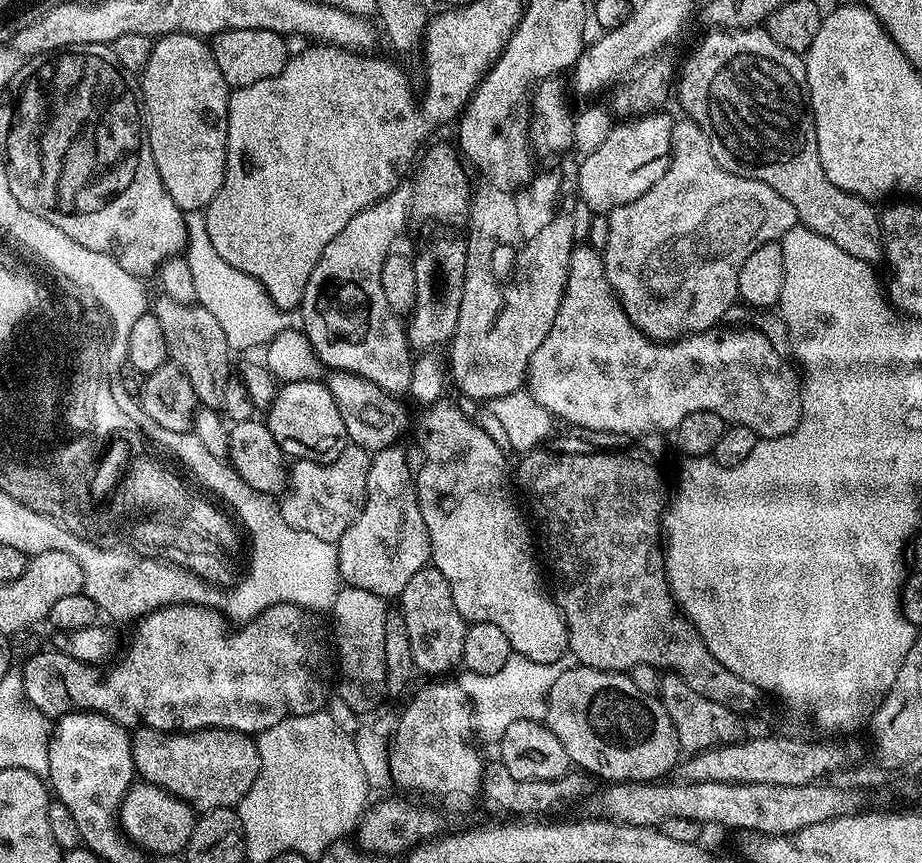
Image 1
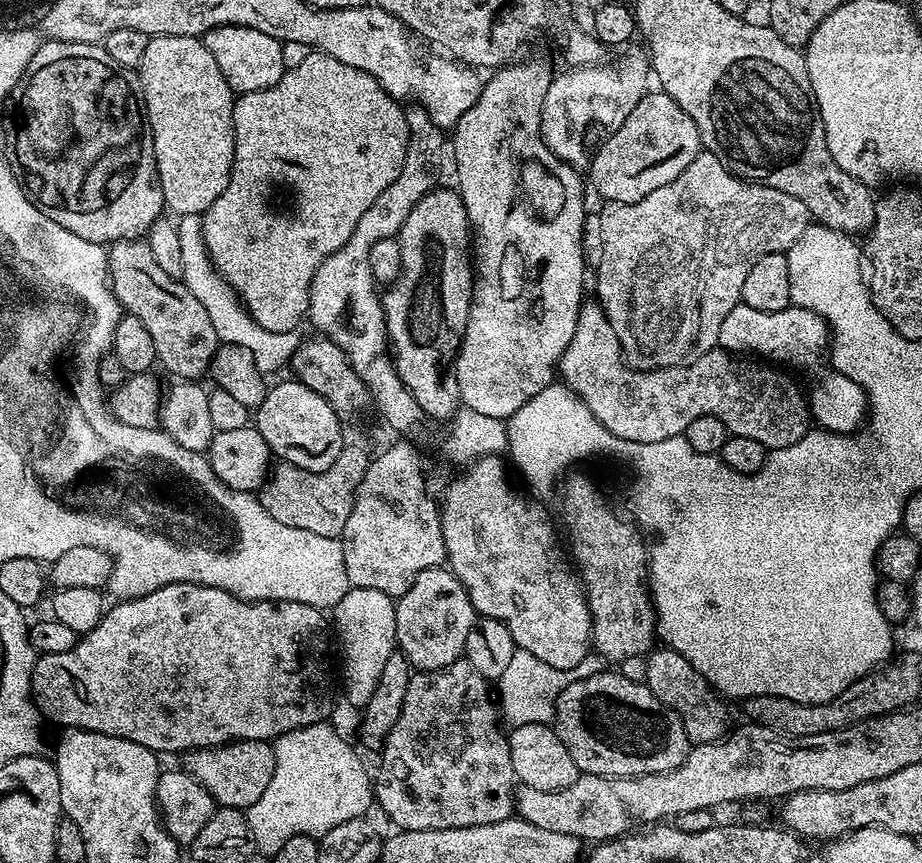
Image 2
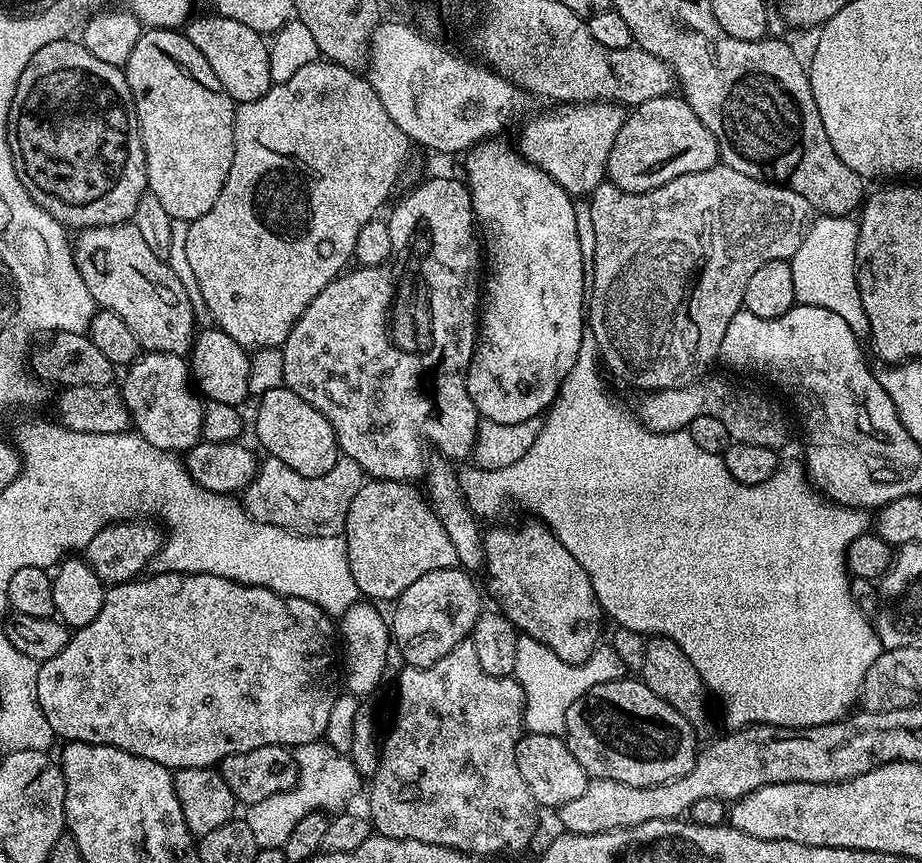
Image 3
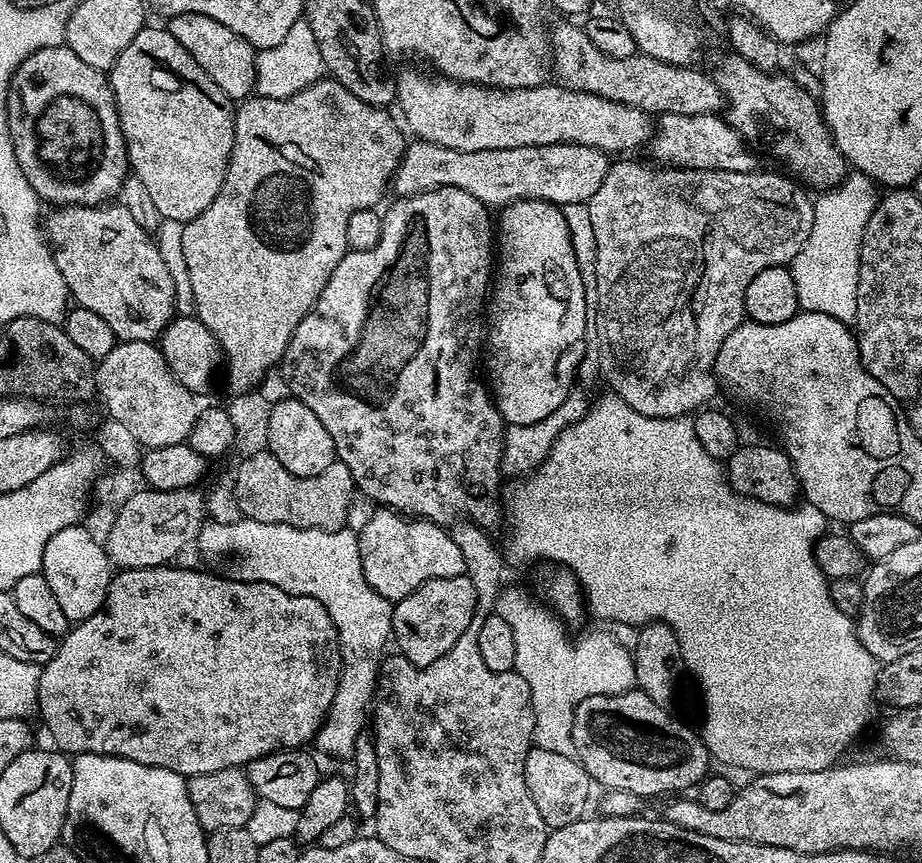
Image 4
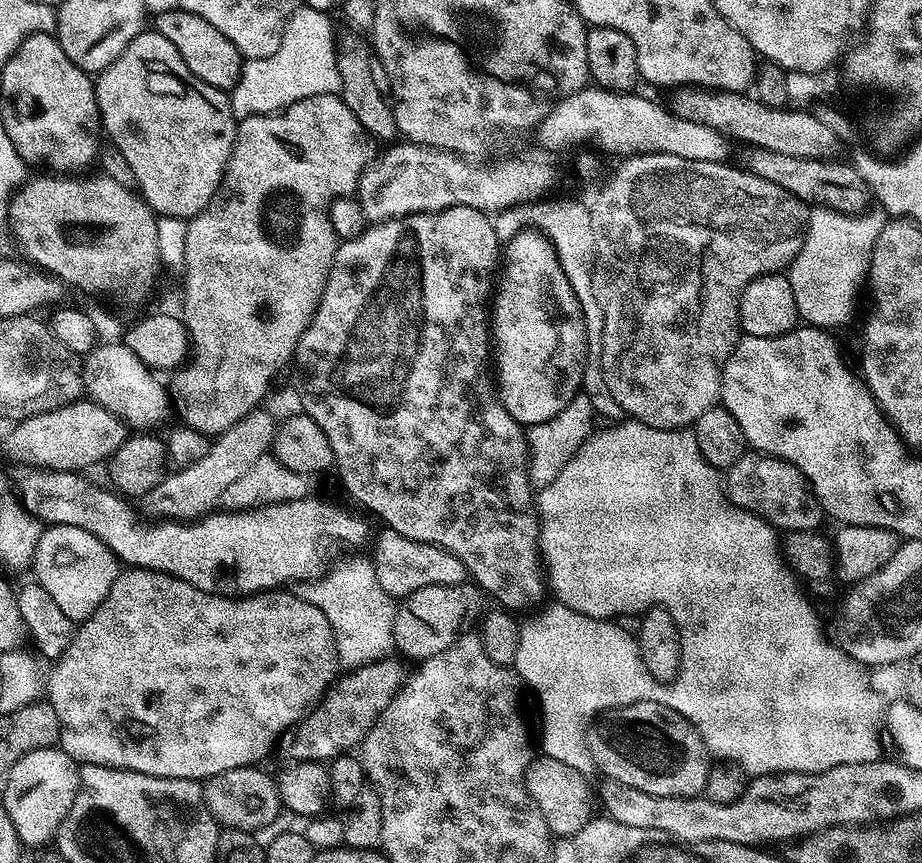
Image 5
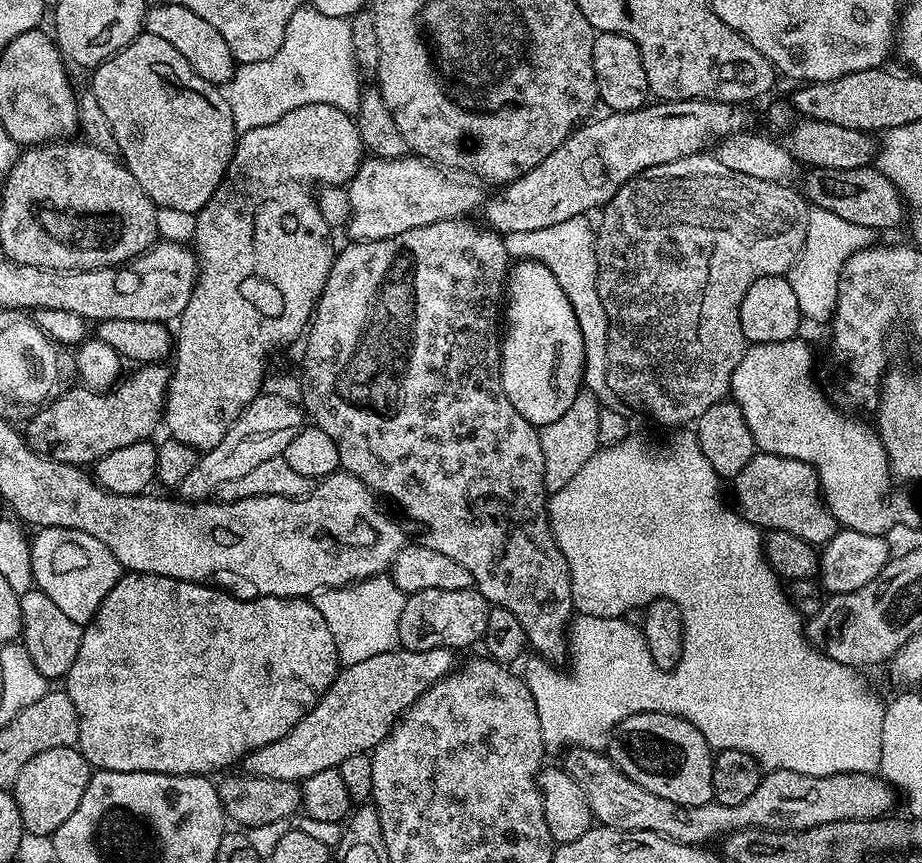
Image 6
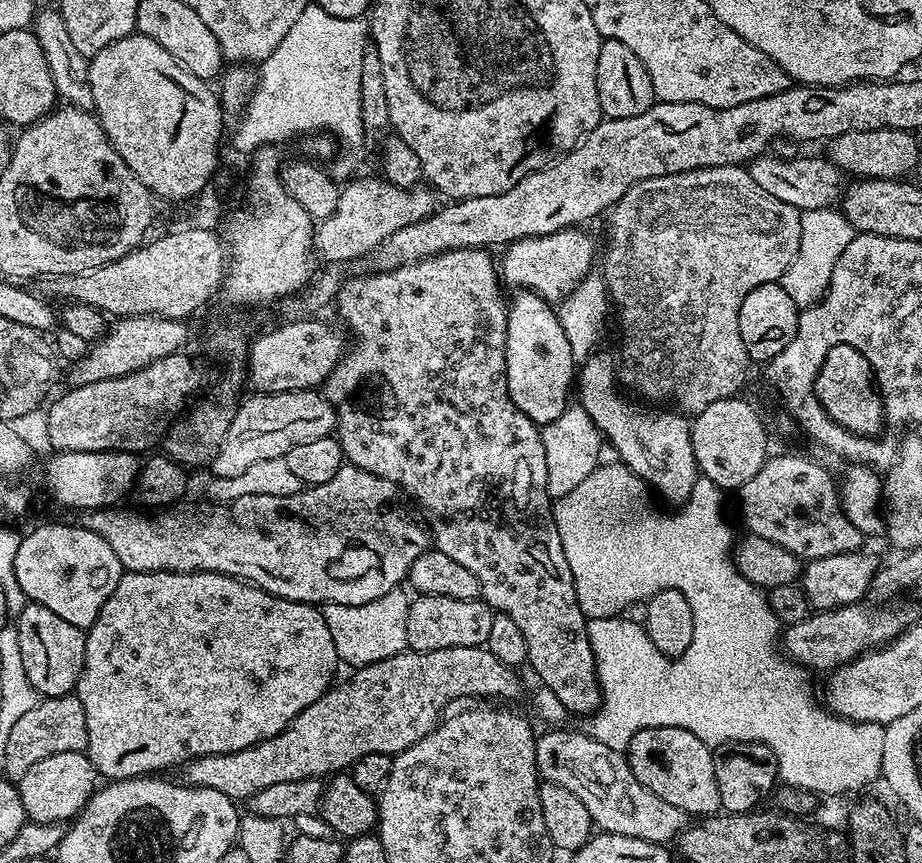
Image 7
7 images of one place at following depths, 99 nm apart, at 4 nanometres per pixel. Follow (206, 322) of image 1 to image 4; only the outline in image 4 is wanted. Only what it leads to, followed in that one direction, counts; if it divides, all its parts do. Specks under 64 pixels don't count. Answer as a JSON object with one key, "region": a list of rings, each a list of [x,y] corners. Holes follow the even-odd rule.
{"region":[[[109,202],[94,208],[87,208],[81,204],[73,204],[71,206],[60,206],[55,209],[56,212],[52,217],[46,220],[46,236],[52,246],[52,257],[58,266],[58,270],[62,270],[62,278],[66,278],[66,286],[68,287],[71,299],[75,301],[79,307],[94,310],[94,314],[106,318],[106,323],[110,325],[110,330],[114,330],[117,341],[137,340],[138,342],[159,341],[163,331],[177,315],[176,309],[176,280],[172,277],[172,272],[168,269],[168,264],[164,261],[164,256],[151,244],[150,234],[146,230],[142,230],[142,226],[138,226],[138,222],[134,222],[130,210],[126,210],[124,205],[119,202]]]}

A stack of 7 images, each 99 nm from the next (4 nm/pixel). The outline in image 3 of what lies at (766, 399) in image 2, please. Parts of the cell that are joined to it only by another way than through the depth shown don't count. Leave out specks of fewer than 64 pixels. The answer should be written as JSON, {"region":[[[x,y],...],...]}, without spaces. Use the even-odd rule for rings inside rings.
{"region":[[[701,378],[694,384],[683,384],[681,388],[647,393],[640,404],[639,420],[652,432],[679,432],[687,429],[694,418],[709,416],[718,418],[718,422],[726,426],[735,443],[783,449],[788,440],[788,424],[783,414],[770,401],[764,400],[762,393],[731,384],[728,380],[708,379]]]}

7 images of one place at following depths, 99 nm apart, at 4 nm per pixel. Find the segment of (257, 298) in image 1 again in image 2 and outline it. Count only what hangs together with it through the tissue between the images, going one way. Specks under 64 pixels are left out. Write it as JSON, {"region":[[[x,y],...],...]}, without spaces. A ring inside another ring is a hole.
{"region":[[[182,216],[176,224],[178,243],[182,249],[182,283],[188,287],[190,294],[202,302],[206,314],[210,316],[210,326],[214,326],[214,334],[220,344],[244,346],[253,352],[254,362],[263,374],[270,374],[275,368],[289,363],[292,358],[294,344],[288,341],[287,335],[271,332],[258,326],[248,315],[247,308],[240,302],[240,297],[232,291],[223,276],[217,272],[208,251],[204,246],[204,231],[201,217]]]}

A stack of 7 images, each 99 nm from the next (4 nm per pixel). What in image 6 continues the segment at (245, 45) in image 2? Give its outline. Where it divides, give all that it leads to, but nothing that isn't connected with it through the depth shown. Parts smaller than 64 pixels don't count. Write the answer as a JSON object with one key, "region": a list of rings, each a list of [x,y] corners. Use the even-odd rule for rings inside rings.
{"region":[[[171,2],[156,4],[147,9],[144,13],[143,31],[154,38],[162,38],[165,42],[170,42],[186,62],[206,82],[217,86],[227,85],[237,70],[236,59],[230,54],[230,46],[226,46],[226,38],[206,22],[206,18],[198,18],[194,10],[186,10],[186,6],[174,6]]]}

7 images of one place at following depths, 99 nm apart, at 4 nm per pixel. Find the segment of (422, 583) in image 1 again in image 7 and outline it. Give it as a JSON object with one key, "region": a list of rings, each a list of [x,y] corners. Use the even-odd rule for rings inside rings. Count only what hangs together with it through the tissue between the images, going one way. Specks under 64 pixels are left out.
{"region":[[[417,595],[408,605],[406,614],[406,638],[408,648],[414,652],[446,650],[450,646],[487,645],[490,638],[490,622],[494,610],[483,599],[463,600],[449,596]]]}

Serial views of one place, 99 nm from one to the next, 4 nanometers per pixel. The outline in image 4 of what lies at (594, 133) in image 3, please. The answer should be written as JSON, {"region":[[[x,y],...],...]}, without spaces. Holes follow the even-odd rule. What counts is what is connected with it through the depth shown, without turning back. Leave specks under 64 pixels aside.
{"region":[[[425,140],[409,143],[400,165],[392,174],[391,191],[397,197],[413,196],[431,188],[454,186],[474,194],[478,202],[492,210],[516,200],[545,200],[557,206],[587,204],[602,186],[610,167],[609,153],[581,144],[543,144],[518,146],[510,150],[450,150]]]}

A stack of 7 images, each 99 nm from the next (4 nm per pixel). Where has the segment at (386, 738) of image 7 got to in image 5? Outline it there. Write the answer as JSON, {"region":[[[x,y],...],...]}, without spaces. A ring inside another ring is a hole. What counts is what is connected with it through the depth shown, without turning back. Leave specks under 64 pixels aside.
{"region":[[[396,658],[376,660],[361,668],[345,671],[328,689],[320,703],[296,725],[291,733],[292,745],[288,752],[293,761],[315,760],[331,762],[337,756],[355,749],[372,728],[372,723],[386,710],[396,691],[406,679],[406,668]]]}

